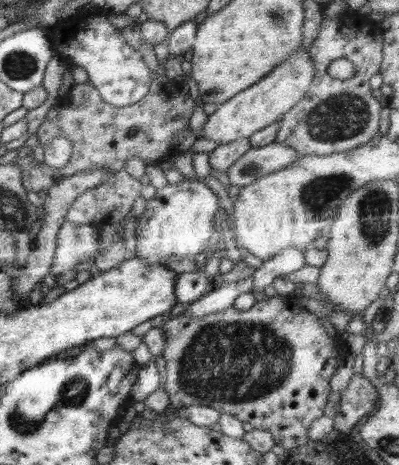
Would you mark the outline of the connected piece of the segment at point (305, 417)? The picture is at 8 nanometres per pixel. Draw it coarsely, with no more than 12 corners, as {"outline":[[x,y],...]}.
{"outline":[[297,294],[167,316],[169,403],[286,449],[340,347]]}

